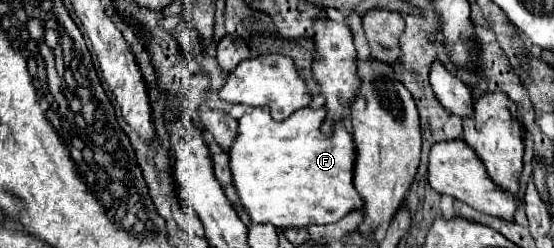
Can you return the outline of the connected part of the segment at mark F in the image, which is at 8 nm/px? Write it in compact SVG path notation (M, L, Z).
M257 107L253 113L239 119L239 135L235 137L229 159L237 195L255 223L273 223L275 227L307 227L311 223L325 225L343 219L349 211L363 207L363 199L353 185L355 169L355 141L345 125L335 125L331 135L323 135L321 125L327 119L327 109L305 107L295 111L285 121L273 121L267 107Z

